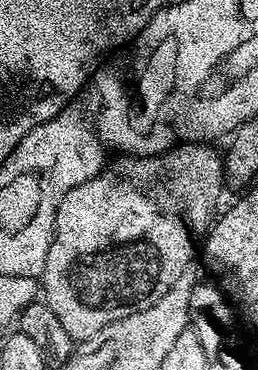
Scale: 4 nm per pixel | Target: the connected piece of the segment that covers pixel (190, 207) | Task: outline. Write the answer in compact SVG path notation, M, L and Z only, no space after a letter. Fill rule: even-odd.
M181 142L171 150L148 158L116 156L99 174L62 196L56 209L52 243L46 252L42 301L58 316L62 328L70 332L73 343L98 336L106 324L114 324L114 320L122 320L122 316L150 308L154 300L166 296L170 284L193 265L192 253L195 250L197 253L198 239L211 227L220 190L225 189L224 160L216 148L203 142Z

